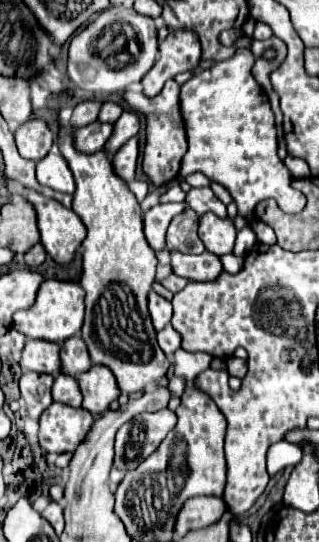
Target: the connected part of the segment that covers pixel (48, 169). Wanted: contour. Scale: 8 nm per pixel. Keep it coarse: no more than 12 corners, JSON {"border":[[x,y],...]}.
{"border":[[57,139],[36,163],[36,179],[54,191],[74,193],[74,177],[60,155]]}

